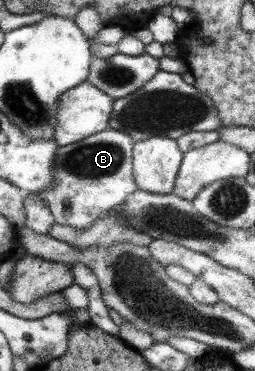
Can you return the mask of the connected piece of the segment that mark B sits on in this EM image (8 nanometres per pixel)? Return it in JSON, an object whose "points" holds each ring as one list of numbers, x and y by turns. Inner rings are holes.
{"points":[[105,129,75,143,68,143,63,147,57,147,55,159,53,159,52,185,43,192,37,193,38,197,49,208,55,223,71,225,75,229,89,227,103,212,111,210,111,207,123,204,123,201,136,191,136,186,131,173,133,140,125,133,115,129]]}

